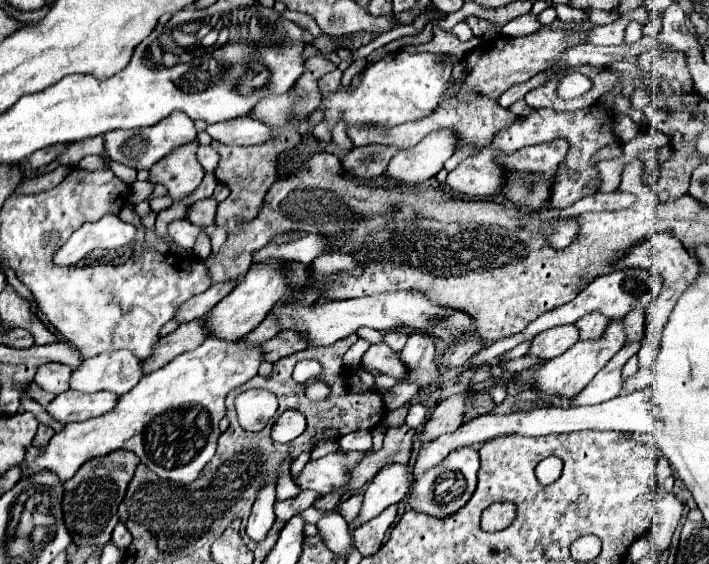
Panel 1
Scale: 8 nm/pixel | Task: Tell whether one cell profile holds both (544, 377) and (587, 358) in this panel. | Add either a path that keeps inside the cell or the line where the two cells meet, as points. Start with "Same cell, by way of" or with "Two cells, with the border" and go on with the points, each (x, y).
Same cell, by way of (565, 367)

